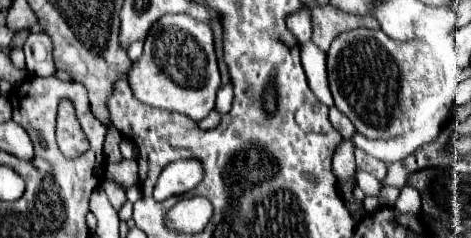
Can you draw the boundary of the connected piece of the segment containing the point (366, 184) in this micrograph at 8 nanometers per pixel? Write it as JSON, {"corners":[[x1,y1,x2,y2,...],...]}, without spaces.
{"corners":[[356,169,356,185,366,193,366,195,372,195,376,197,378,191,380,191,380,183,374,175,362,171,362,169]]}

